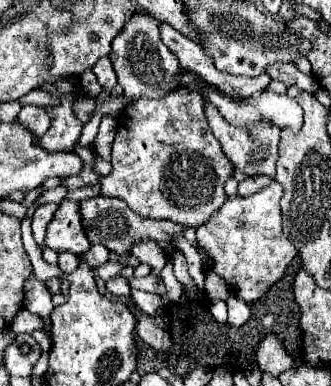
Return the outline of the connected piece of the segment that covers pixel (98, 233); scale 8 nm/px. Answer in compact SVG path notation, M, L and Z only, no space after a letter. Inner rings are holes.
M94 196L90 200L80 202L80 212L82 212L82 224L84 224L84 230L88 234L90 244L102 244L110 252L118 254L120 258L130 256L130 248L138 240L154 240L158 244L158 248L166 254L168 260L172 260L172 256L180 252L178 246L174 244L174 238L182 236L184 230L186 230L186 226L174 224L170 220L144 220L136 212L130 212L130 208L126 206L124 200ZM88 226L90 226L90 232L88 232Z

